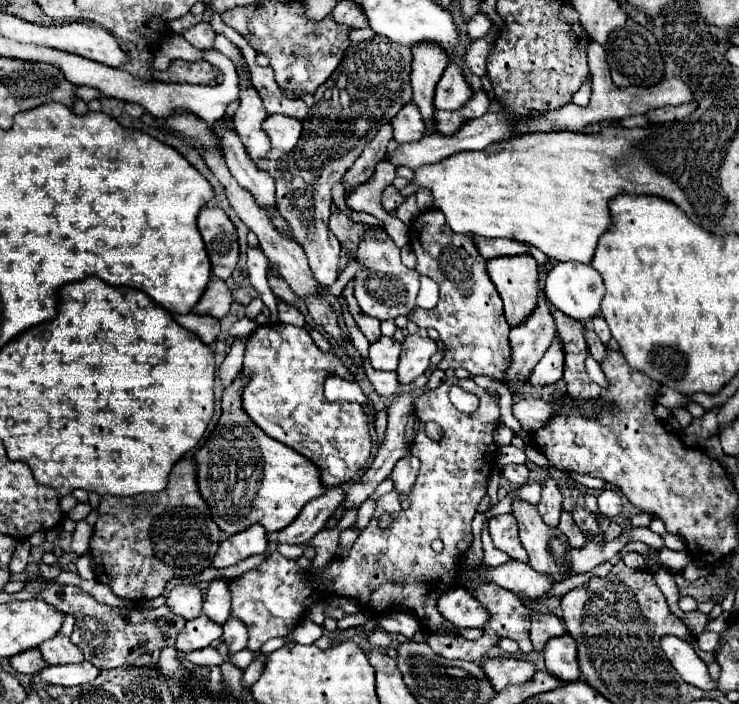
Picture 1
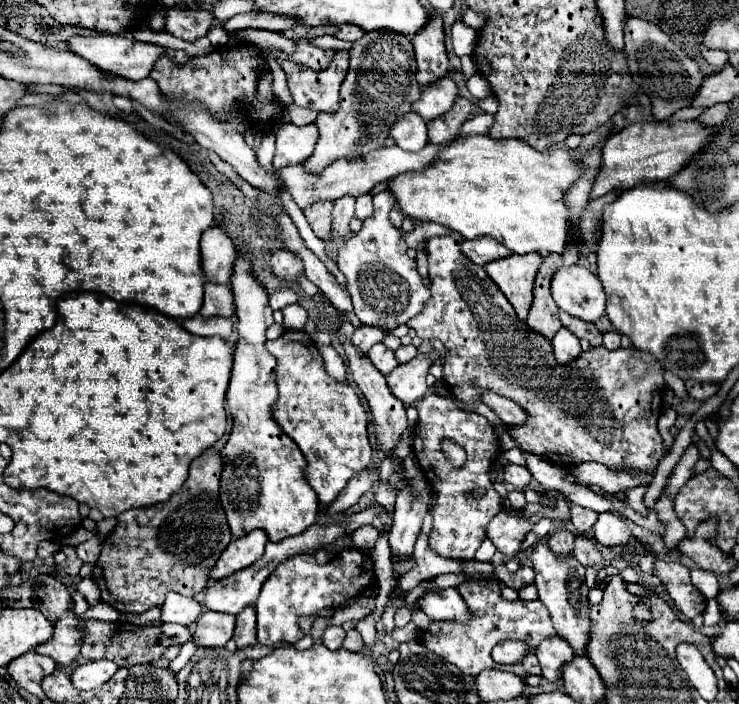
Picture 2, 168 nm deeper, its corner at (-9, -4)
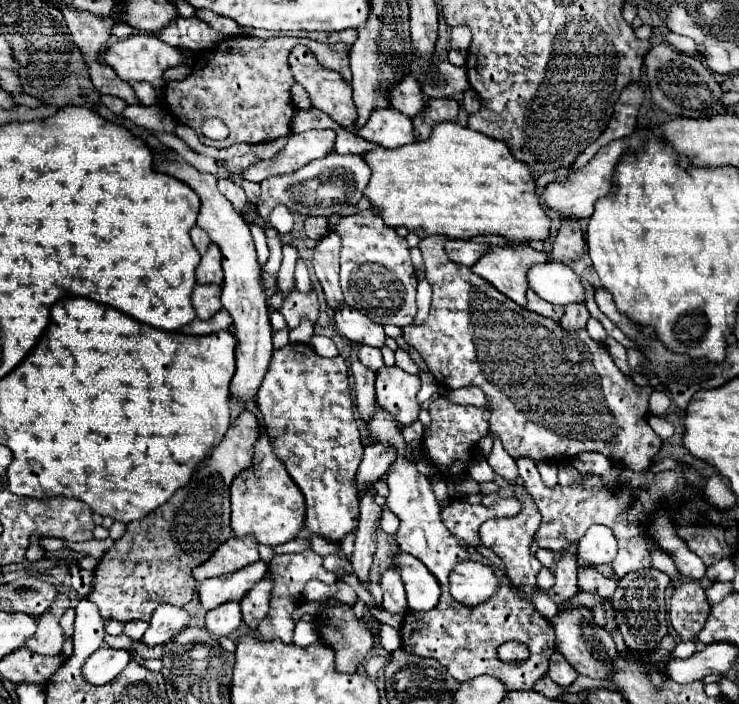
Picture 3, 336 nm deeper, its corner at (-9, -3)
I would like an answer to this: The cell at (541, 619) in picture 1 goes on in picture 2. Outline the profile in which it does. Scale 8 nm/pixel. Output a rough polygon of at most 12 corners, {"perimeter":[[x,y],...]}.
{"perimeter":[[559,635],[543,639],[535,653],[549,681],[573,659],[571,645]]}

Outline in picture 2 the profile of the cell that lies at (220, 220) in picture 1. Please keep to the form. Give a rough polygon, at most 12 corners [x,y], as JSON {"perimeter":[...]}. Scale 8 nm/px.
{"perimeter":[[223,227],[203,233],[207,281],[231,283],[237,247]]}

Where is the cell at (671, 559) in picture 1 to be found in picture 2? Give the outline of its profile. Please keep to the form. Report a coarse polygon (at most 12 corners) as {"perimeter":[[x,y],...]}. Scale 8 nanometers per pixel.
{"perimeter":[[689,569],[693,585],[707,597],[719,595],[719,581],[703,569]]}

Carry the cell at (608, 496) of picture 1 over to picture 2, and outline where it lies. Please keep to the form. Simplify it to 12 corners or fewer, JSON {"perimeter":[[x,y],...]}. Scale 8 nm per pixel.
{"perimeter":[[599,513],[593,537],[607,547],[627,545],[631,531],[617,513]]}

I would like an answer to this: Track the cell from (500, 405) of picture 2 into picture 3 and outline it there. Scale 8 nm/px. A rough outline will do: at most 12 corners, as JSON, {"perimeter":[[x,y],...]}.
{"perimeter":[[471,388],[441,390],[455,404],[489,406],[487,396]]}

